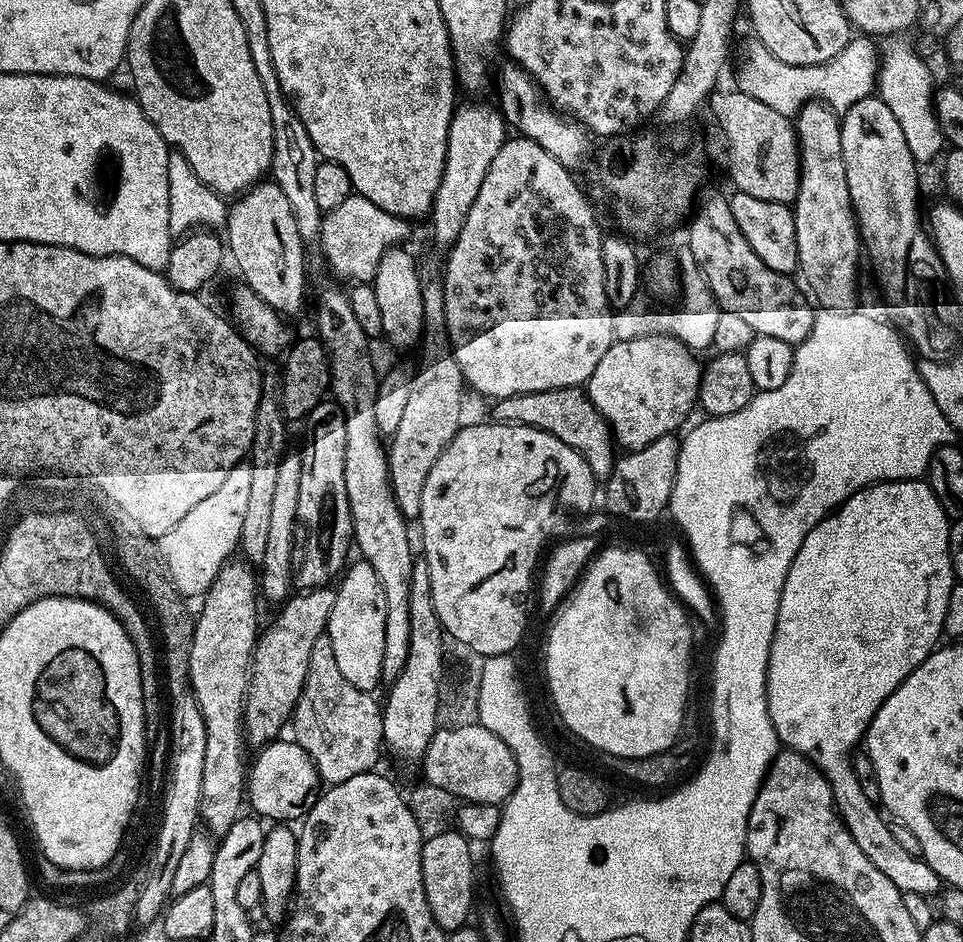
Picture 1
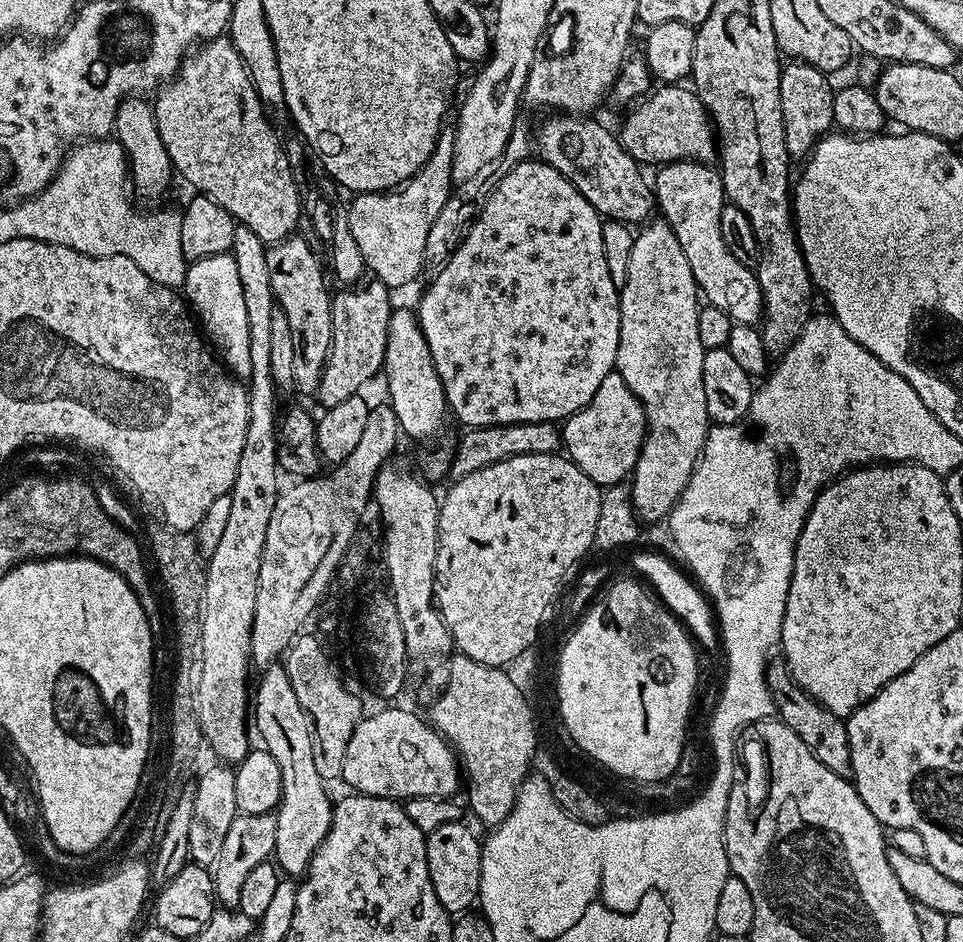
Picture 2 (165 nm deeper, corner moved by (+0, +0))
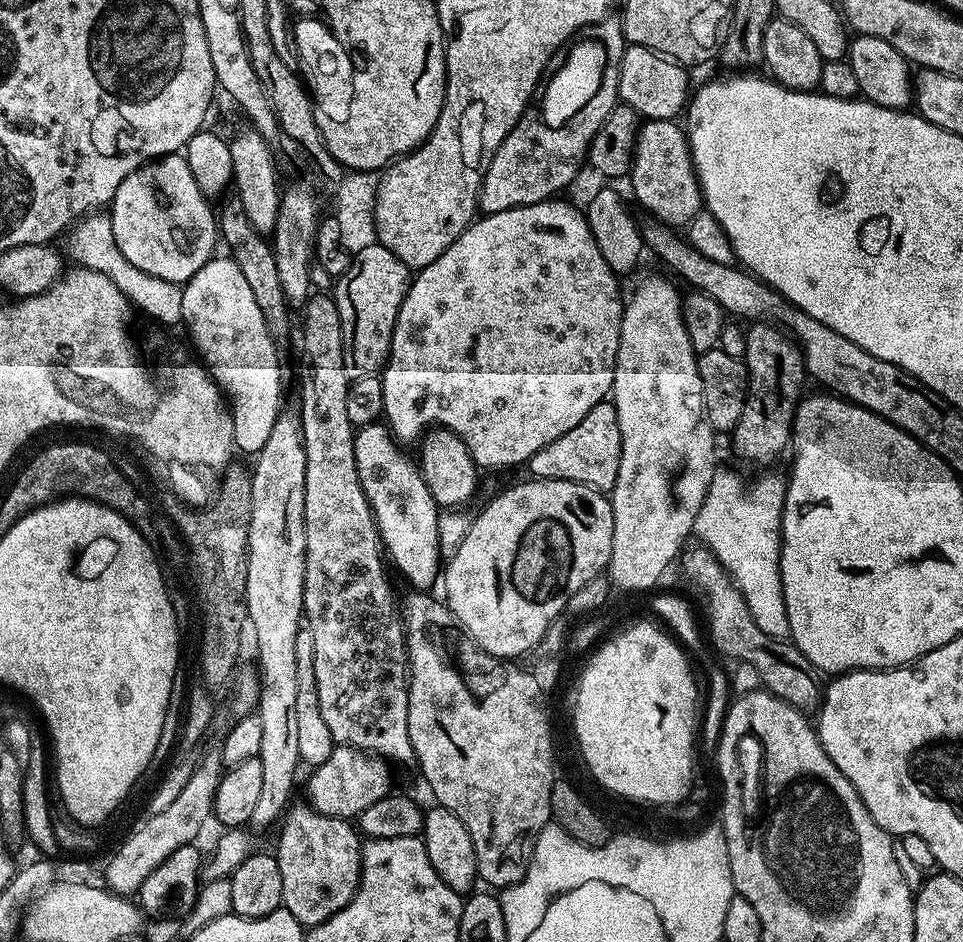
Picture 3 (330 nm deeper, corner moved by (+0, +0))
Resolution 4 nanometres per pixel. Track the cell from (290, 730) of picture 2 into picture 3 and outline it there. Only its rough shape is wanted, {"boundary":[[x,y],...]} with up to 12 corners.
{"boundary":[[304,802],[274,849],[282,907],[328,920],[356,893],[362,840]]}

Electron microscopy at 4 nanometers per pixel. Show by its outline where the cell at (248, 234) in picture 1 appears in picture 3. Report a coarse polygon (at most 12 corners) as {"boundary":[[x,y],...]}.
{"boundary":[[331,295],[304,305],[304,611],[322,722],[414,757],[408,646],[346,418]]}

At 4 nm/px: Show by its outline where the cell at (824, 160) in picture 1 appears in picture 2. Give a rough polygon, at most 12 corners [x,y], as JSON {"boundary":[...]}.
{"boundary":[[788,62],[780,73],[789,157],[833,131],[829,77]]}

